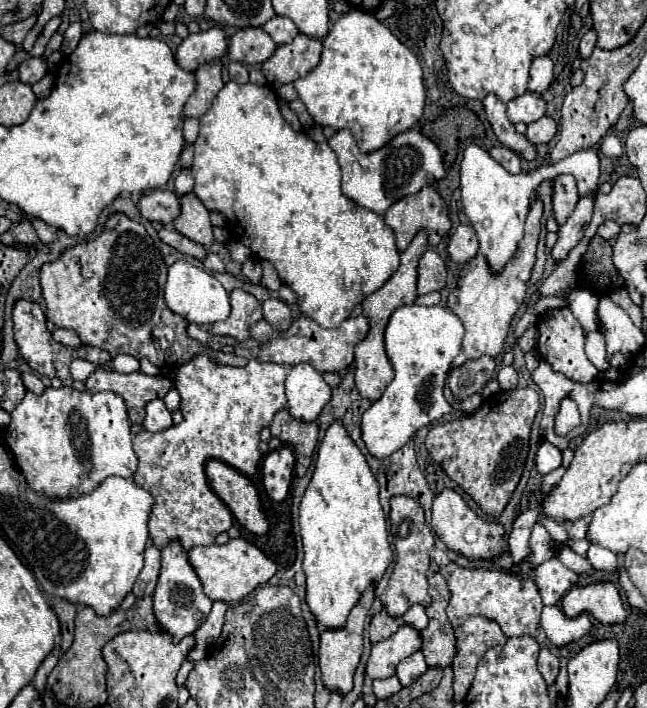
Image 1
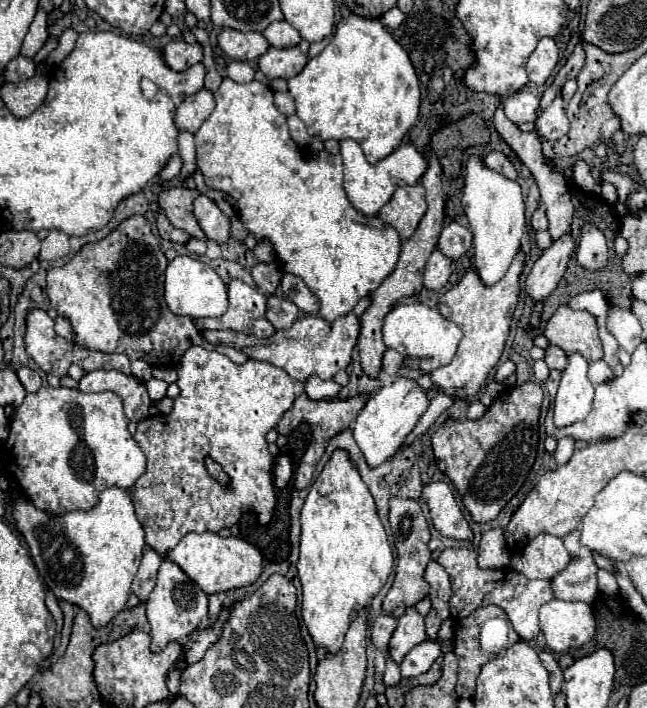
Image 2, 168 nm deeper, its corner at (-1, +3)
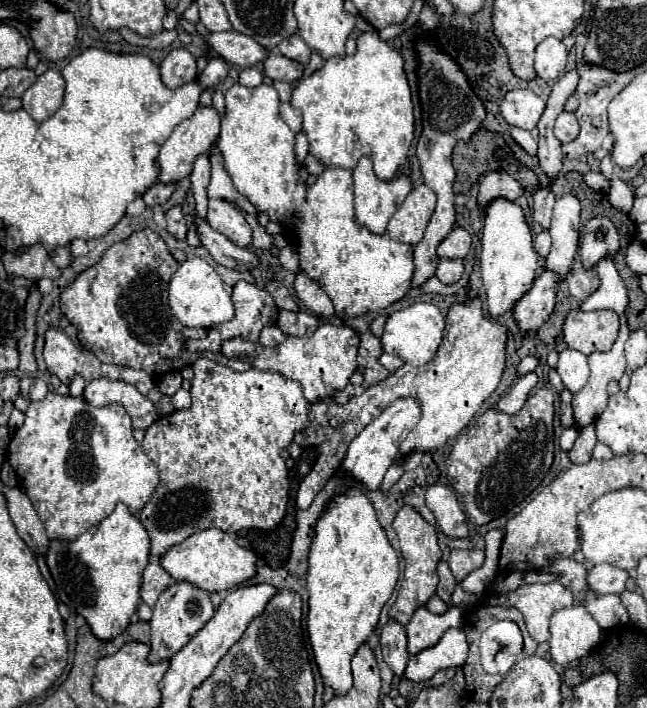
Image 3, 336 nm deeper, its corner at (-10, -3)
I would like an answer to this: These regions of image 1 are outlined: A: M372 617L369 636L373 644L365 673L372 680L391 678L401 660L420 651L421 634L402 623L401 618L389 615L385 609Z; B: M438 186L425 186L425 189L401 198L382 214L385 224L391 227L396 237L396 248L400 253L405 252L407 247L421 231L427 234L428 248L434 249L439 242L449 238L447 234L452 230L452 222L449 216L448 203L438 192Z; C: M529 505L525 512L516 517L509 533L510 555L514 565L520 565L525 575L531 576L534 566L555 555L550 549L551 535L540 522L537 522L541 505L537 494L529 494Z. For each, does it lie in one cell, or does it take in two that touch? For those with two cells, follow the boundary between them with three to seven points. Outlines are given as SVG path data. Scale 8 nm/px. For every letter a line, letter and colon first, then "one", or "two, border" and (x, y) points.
A: two, border (402, 623), (390, 636), (383, 641), (377, 641), (373, 644)
B: one
C: two, border (536, 521), (532, 526), (528, 540), (530, 553), (527, 559), (519, 564)

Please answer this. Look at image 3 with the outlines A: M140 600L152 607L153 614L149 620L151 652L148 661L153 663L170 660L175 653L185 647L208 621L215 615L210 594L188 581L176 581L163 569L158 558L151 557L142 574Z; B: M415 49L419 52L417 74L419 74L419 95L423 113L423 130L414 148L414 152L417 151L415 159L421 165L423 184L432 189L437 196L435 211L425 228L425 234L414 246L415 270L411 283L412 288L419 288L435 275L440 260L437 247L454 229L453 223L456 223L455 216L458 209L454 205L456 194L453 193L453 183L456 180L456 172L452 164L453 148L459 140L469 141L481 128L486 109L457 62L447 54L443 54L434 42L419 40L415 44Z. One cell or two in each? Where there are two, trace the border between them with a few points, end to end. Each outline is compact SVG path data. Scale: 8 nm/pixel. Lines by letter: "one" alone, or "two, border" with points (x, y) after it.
A: two, border (174, 582), (169, 584), (158, 595), (152, 608)
B: one

